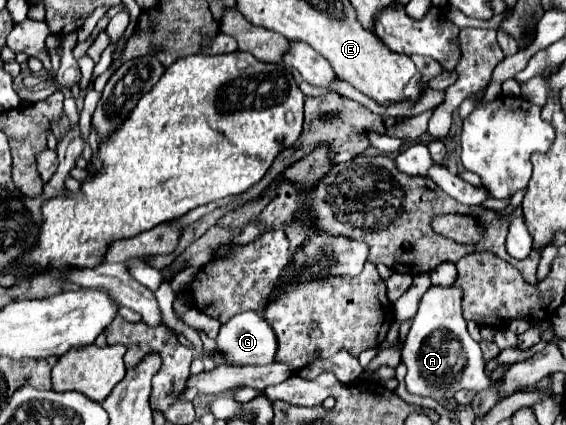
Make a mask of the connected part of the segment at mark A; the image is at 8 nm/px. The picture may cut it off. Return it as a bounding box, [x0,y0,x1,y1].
[401,284,491,400]

